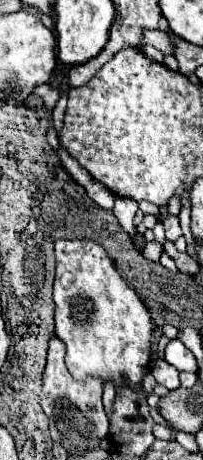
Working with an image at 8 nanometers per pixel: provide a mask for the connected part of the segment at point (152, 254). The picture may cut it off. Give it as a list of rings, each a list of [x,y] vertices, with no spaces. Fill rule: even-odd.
[[[156,241],[148,242],[144,248],[145,257],[152,263],[159,263],[163,247]]]

